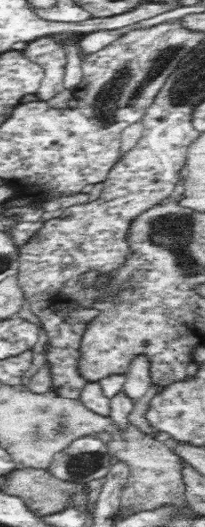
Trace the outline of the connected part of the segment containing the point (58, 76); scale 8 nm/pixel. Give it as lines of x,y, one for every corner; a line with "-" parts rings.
55,33
49,37
35,39
33,43
27,43
27,49
23,51
25,59
29,59
31,63
37,63
45,71
45,77
37,91
39,101
47,101
47,99
55,97
57,93
65,91
63,75
65,75
67,57
65,57
65,51
61,49
61,45
65,39
77,37
77,35
79,33

